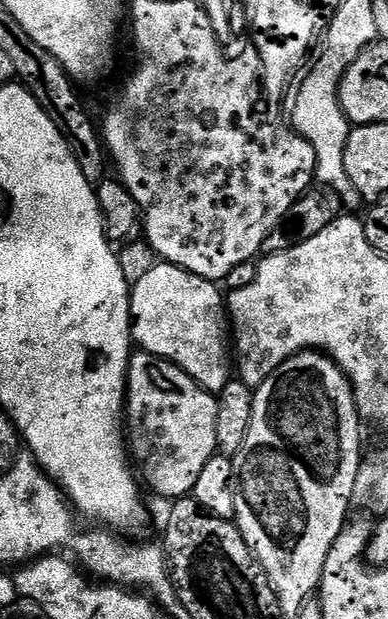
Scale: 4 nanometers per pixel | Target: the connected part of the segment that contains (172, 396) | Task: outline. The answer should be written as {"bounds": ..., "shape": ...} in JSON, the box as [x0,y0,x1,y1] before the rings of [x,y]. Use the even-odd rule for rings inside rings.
{"bounds":[125,352,218,500],"shape":[[[137,352],[129,359],[129,380],[125,391],[125,413],[127,415],[127,445],[131,451],[132,461],[139,471],[140,477],[143,479],[144,485],[146,482],[159,497],[169,498],[168,500],[176,500],[192,495],[195,483],[197,483],[200,474],[203,472],[203,468],[207,465],[207,460],[211,460],[214,454],[218,453],[217,433],[215,432],[215,424],[217,423],[216,397],[210,391],[202,388],[186,370],[180,370],[174,362],[169,362],[166,358],[160,358],[154,354]]]}

